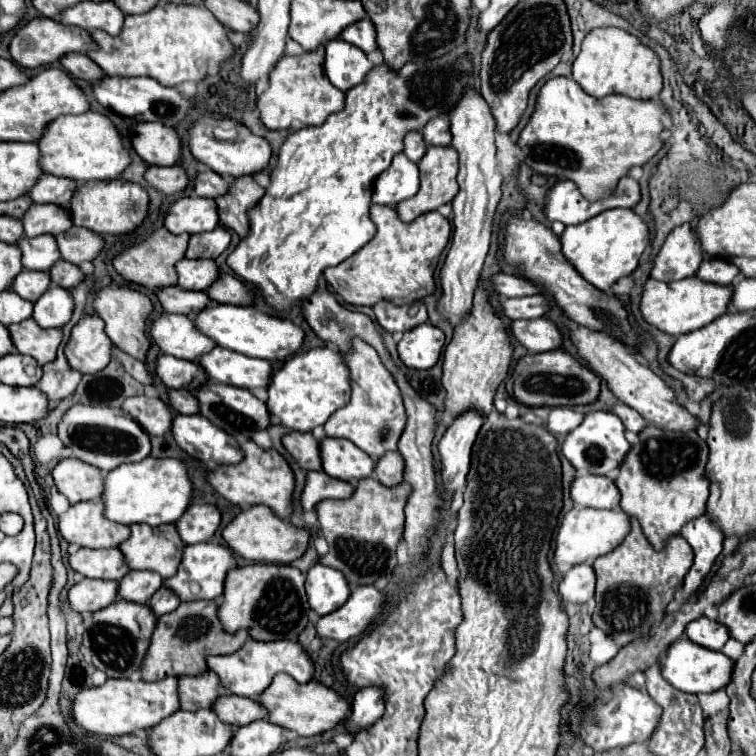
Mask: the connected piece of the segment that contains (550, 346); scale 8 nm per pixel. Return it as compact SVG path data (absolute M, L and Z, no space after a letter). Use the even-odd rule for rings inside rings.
M548 318L536 320L516 320L512 322L512 332L516 340L526 346L528 352L550 352L562 346L562 332L560 328Z

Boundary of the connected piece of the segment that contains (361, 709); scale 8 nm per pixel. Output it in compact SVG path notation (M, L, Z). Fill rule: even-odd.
M368 686L360 688L352 702L352 716L348 718L346 726L352 734L358 730L364 730L366 726L372 726L374 720L378 720L384 714L384 692L380 686Z

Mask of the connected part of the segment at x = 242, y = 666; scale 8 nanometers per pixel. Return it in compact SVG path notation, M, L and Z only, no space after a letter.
M248 640L238 652L226 654L226 656L210 656L206 662L208 662L208 668L220 676L224 688L232 690L236 696L246 696L254 700L272 684L272 678L278 672L290 674L300 684L310 682L314 676L314 662L302 650L300 642L294 642L294 640L276 640L276 642Z

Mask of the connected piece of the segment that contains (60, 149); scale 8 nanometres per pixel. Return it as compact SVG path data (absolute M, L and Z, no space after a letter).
M86 112L80 116L58 116L46 126L38 146L42 154L40 166L44 172L52 176L72 178L76 182L118 178L132 162L120 132L112 124L112 120L100 112Z

